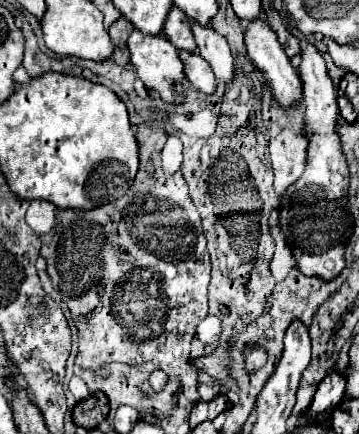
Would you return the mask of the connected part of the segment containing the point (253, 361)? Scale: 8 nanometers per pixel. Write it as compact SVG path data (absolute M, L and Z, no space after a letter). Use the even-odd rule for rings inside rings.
M245 345L243 357L245 357L245 369L249 373L261 369L267 363L267 351L261 345Z

